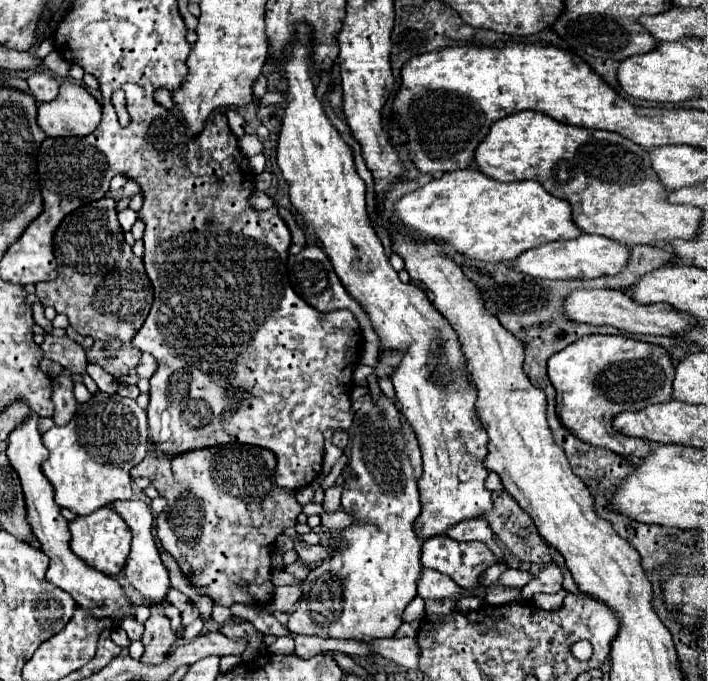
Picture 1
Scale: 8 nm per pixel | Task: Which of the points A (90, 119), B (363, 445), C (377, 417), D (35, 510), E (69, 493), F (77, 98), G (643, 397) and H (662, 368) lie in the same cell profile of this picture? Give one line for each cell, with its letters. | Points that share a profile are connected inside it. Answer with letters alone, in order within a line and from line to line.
A F
B C
D
E
G H

